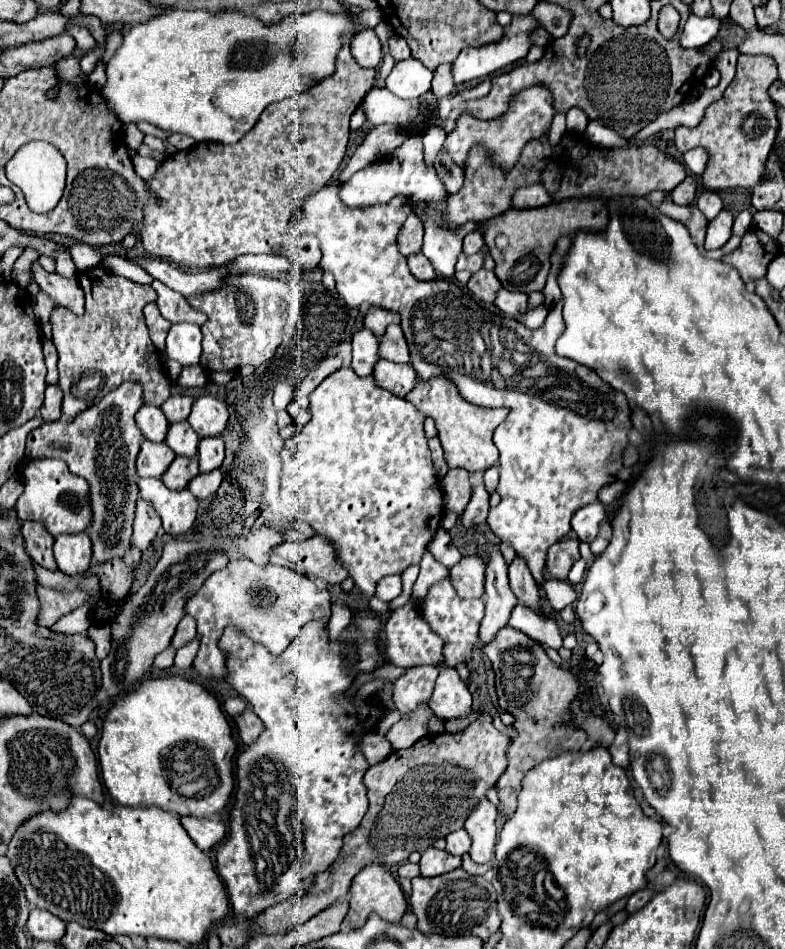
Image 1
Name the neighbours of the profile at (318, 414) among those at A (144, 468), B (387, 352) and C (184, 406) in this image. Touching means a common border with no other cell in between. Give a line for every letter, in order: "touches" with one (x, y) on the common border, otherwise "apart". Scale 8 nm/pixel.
A: apart
B: apart
C: apart

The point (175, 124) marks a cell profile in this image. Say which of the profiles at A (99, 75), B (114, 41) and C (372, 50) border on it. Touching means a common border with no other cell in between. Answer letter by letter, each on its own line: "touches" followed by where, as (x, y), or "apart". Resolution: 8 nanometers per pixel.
A: touches (106, 77)
B: touches (116, 49)
C: touches (361, 31)

